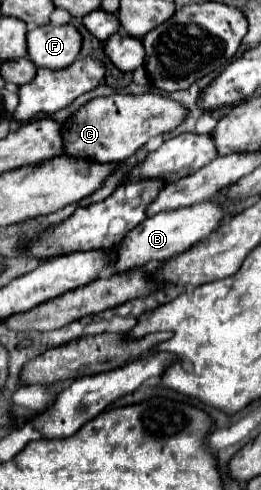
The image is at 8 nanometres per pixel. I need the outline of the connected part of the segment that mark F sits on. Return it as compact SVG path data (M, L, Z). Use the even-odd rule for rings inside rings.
M39 25L27 33L29 59L37 67L63 69L71 65L83 45L83 37L73 25Z

